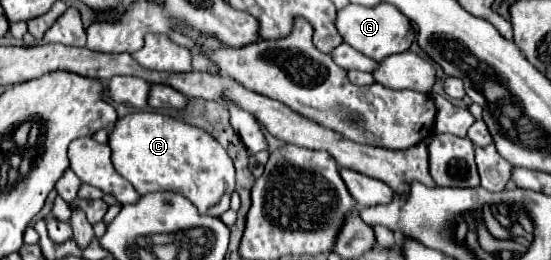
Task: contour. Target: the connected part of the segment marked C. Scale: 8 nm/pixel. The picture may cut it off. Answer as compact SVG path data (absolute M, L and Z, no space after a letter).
M132 113L124 119L116 121L114 131L110 133L110 147L112 147L112 163L116 171L128 179L140 195L154 193L154 191L170 191L180 193L188 201L192 201L200 215L220 217L224 211L230 209L230 197L234 193L234 165L224 147L206 131L172 119L168 115L158 113Z

